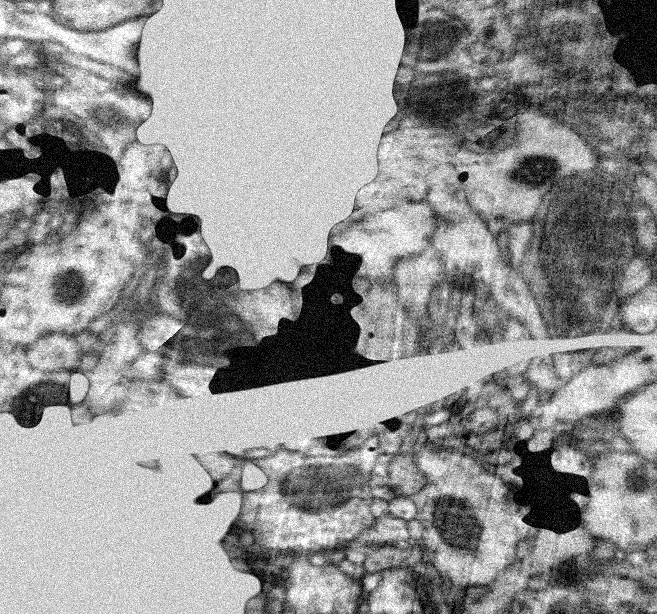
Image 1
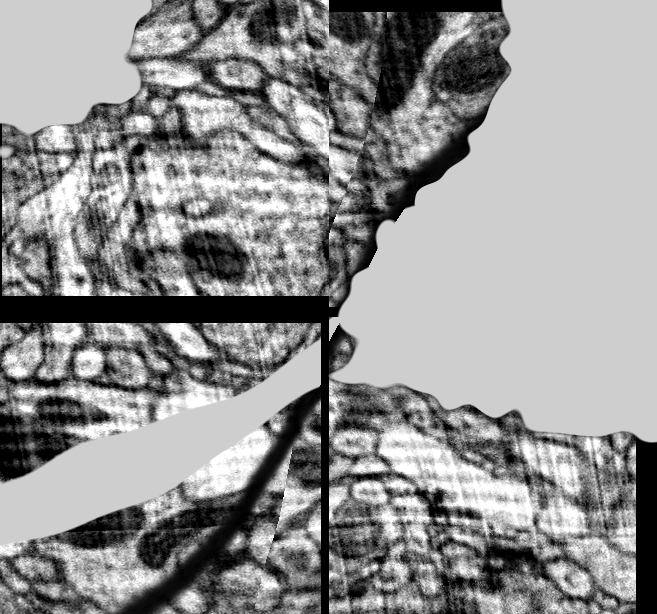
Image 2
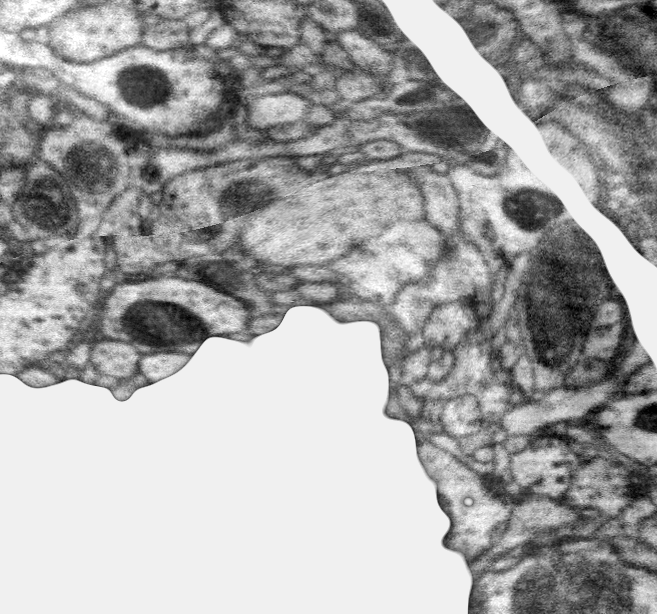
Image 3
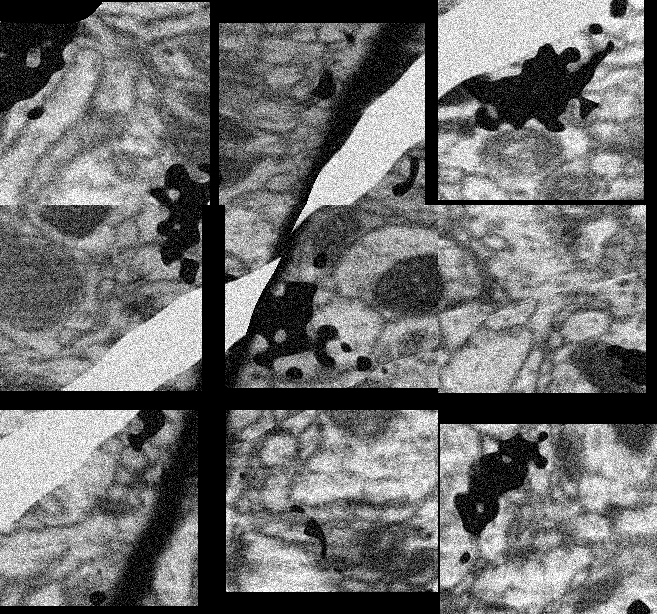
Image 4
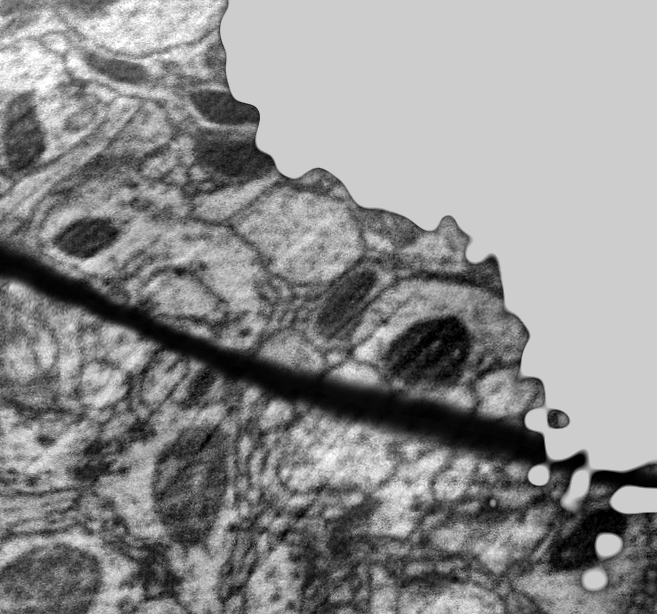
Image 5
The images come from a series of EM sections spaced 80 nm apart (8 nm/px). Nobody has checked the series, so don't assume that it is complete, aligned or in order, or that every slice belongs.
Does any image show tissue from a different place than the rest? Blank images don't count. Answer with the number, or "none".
2

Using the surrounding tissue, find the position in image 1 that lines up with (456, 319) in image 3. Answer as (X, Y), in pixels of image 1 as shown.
(455, 301)

